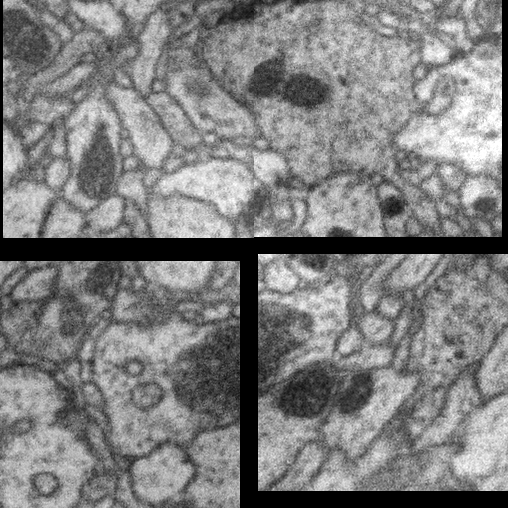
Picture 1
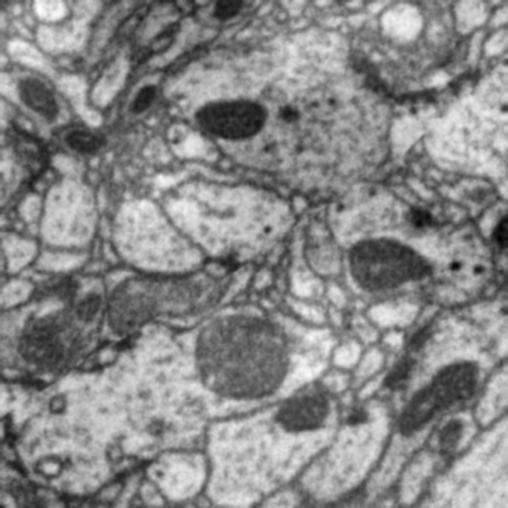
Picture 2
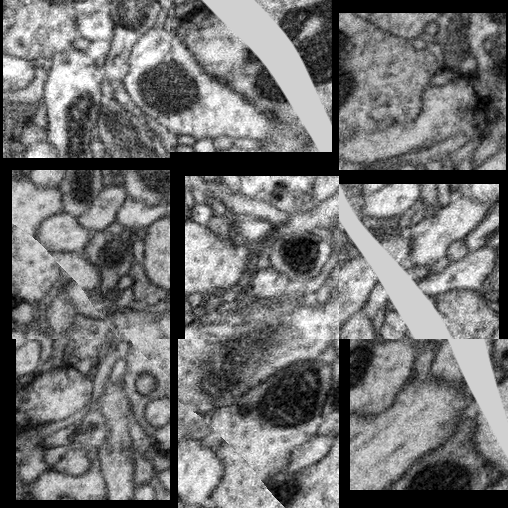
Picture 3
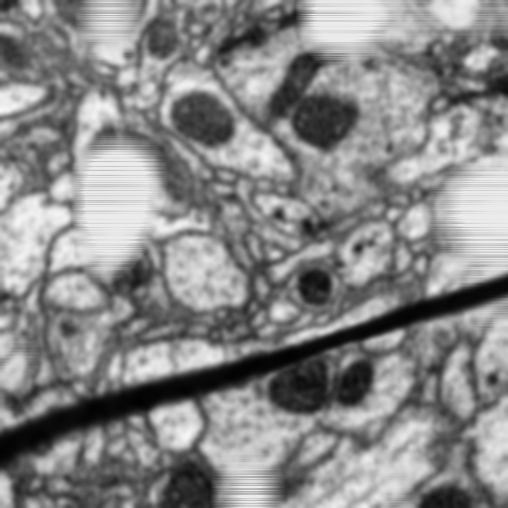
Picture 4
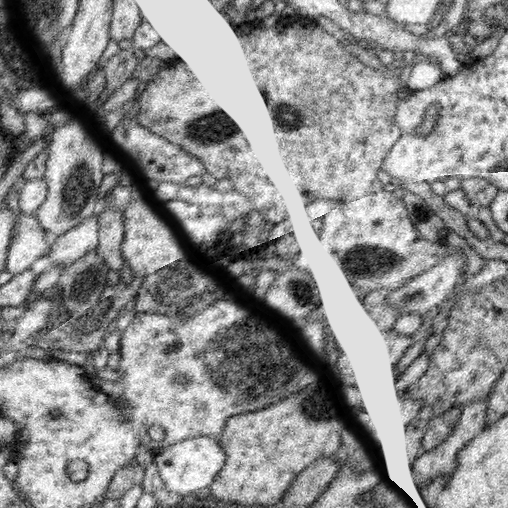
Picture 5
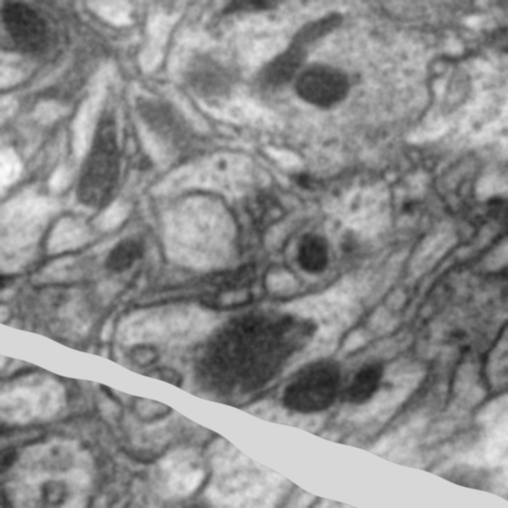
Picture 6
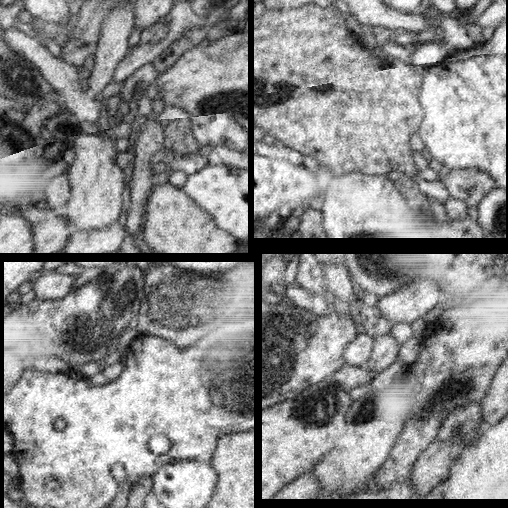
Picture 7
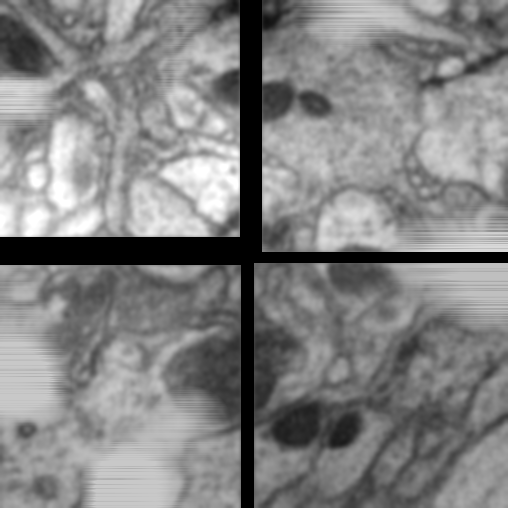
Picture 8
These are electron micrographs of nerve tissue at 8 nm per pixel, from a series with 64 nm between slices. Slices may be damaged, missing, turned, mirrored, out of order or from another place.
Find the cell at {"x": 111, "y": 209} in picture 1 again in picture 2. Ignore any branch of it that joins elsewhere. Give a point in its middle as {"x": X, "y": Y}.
{"x": 48, "y": 262}

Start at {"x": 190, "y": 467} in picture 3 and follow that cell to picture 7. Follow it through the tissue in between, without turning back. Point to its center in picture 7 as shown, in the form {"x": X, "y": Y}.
{"x": 183, "y": 488}

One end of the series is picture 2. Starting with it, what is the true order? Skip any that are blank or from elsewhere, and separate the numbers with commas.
2, 7, 8, 5, 1, 6, 4, 3

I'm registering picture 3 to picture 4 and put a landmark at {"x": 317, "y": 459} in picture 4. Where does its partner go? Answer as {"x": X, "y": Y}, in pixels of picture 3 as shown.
{"x": 303, "y": 471}

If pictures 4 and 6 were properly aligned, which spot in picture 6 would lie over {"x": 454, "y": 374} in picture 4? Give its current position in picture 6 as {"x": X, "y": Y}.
{"x": 468, "y": 367}

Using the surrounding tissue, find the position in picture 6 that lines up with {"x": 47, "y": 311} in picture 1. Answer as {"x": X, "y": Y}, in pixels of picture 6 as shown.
{"x": 65, "y": 294}

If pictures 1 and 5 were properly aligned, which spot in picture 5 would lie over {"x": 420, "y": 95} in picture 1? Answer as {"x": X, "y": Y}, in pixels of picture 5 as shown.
{"x": 407, "y": 120}

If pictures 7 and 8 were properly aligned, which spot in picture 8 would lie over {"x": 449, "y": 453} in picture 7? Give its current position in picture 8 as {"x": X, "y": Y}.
{"x": 426, "y": 475}

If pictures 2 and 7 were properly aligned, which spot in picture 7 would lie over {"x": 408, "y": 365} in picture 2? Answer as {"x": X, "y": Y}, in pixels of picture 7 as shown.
{"x": 415, "y": 364}

